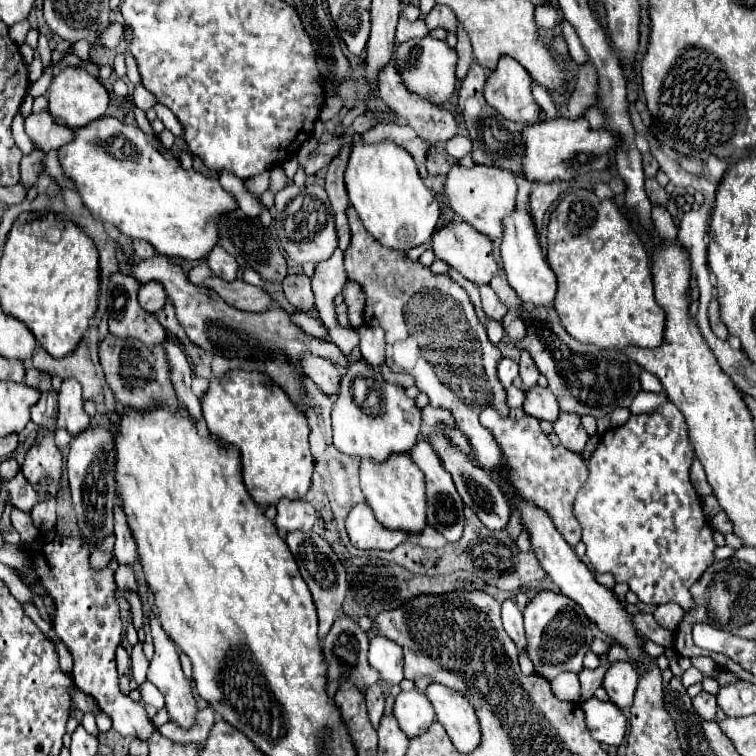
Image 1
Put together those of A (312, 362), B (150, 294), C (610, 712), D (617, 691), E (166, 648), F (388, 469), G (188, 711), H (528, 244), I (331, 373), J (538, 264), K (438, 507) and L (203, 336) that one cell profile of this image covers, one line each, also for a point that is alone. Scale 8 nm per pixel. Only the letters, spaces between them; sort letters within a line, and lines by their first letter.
A I
B
C
D
E G
F
H J
K
L

